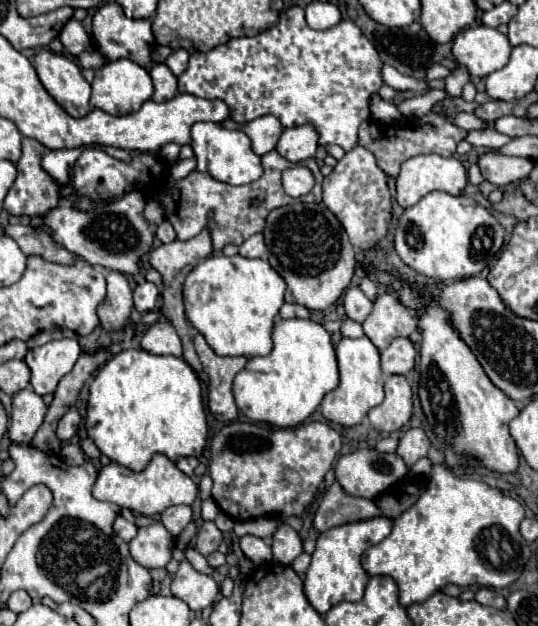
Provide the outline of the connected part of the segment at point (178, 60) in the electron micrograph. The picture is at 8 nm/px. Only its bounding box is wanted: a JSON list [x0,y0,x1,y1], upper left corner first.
[165,49,189,77]

